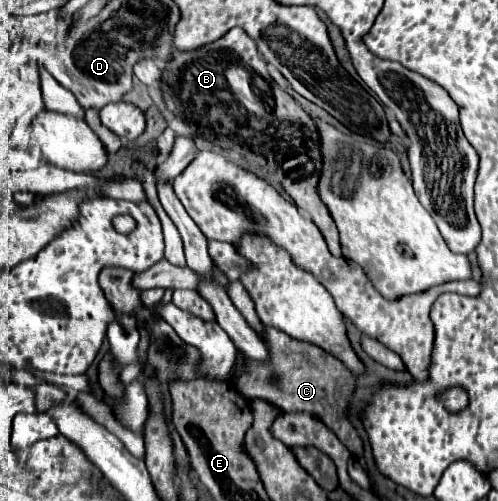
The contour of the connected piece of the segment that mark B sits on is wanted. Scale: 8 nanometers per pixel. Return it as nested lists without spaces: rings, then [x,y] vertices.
[[[232,28],[224,38],[192,52],[176,52],[176,56],[170,62],[166,62],[164,78],[162,78],[162,82],[168,86],[164,90],[166,104],[172,112],[182,112],[182,118],[192,126],[194,134],[206,136],[208,142],[218,144],[222,150],[234,150],[242,156],[250,154],[252,162],[256,162],[262,168],[274,170],[278,182],[294,198],[296,206],[306,210],[312,216],[312,220],[324,234],[330,252],[334,256],[342,256],[336,222],[332,222],[332,216],[328,214],[324,202],[320,202],[320,194],[318,194],[318,178],[322,170],[322,148],[320,148],[320,134],[318,134],[316,120],[290,94],[282,90],[280,94],[276,94],[276,86],[266,66],[268,62],[260,58],[260,52],[256,50],[256,42],[252,42],[252,38],[248,38],[248,34],[244,34],[242,28]]]

